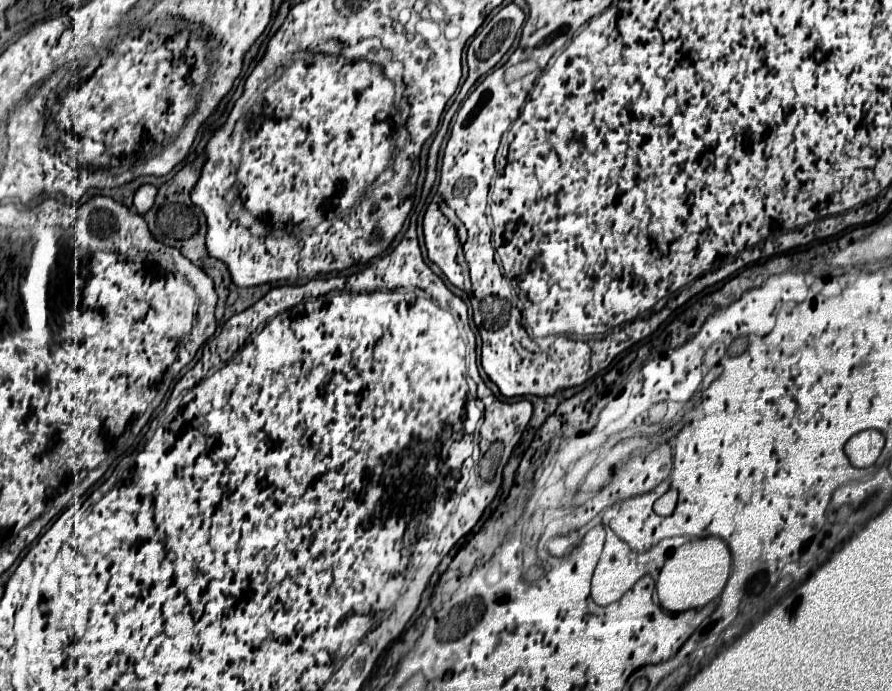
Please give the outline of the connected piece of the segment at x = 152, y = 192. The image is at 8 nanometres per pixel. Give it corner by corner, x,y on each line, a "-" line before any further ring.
153,185
139,187
137,193
135,193
135,203
133,203
135,205
135,211
139,215
145,215
145,211
149,211
149,207
153,207
155,195
157,195
157,187
153,187

